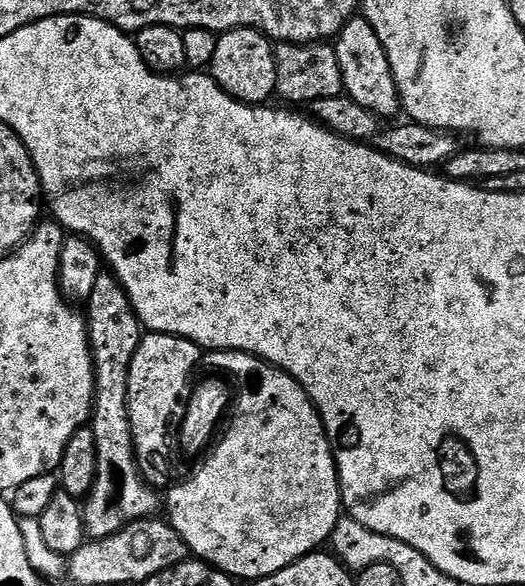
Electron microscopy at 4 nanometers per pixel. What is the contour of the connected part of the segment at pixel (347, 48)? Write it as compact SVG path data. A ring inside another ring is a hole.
M364 16L350 18L338 33L333 47L340 60L342 89L346 96L382 120L390 120L386 118L402 110L402 97L392 76L392 64L388 64L388 52L384 52L384 44L380 44L376 28L372 28Z

